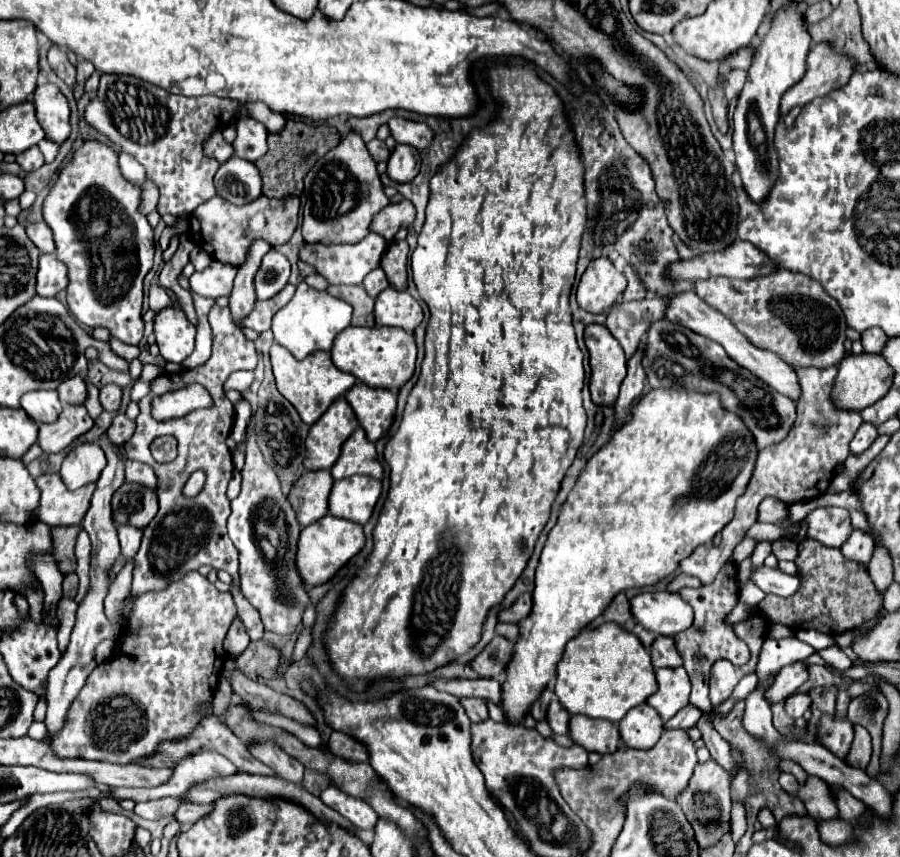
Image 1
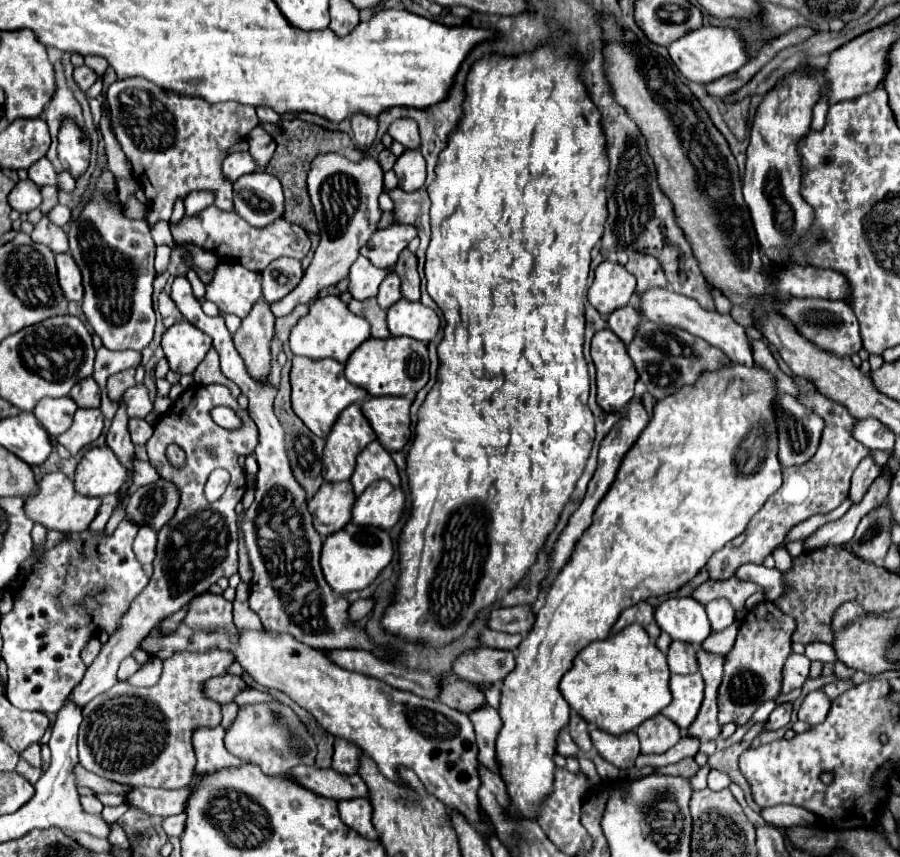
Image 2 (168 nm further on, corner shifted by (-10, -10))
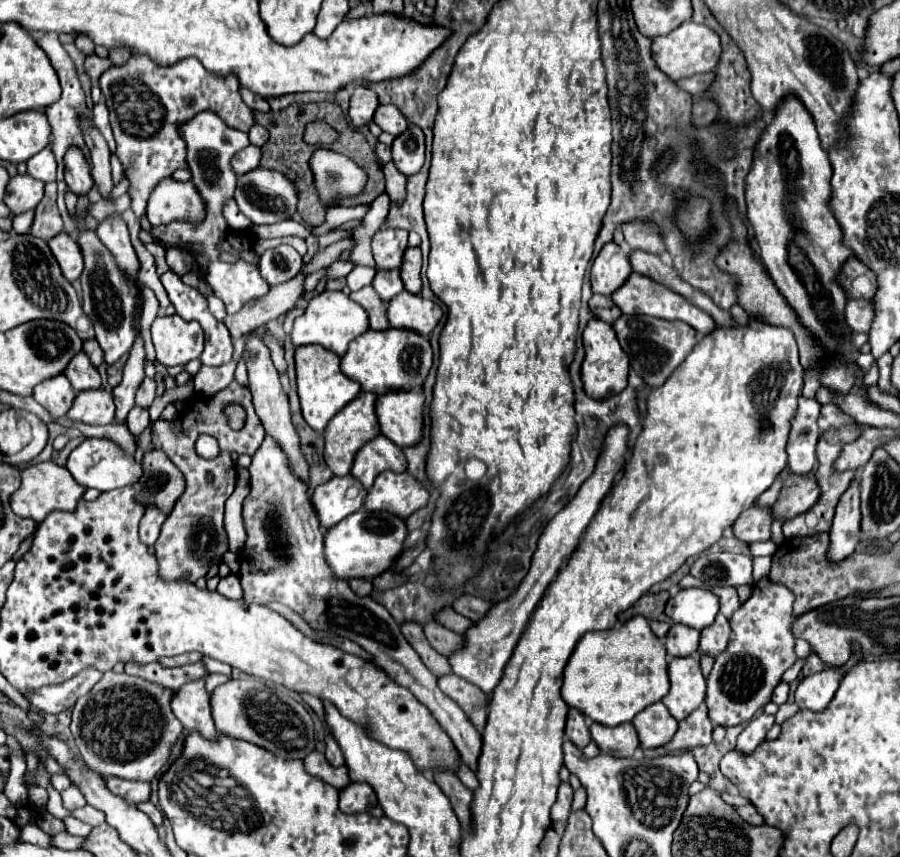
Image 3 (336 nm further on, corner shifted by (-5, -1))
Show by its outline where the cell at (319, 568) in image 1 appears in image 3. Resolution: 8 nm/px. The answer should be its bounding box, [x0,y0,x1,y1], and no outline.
[323,509,407,579]

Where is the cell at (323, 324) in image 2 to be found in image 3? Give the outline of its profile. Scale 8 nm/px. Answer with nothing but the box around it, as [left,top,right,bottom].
[291,289,369,355]

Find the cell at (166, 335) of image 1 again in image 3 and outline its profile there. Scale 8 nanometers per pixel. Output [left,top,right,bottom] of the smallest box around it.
[151,315,203,365]

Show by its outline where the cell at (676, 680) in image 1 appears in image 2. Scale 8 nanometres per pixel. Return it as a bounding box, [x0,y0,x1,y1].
[662,672,704,730]

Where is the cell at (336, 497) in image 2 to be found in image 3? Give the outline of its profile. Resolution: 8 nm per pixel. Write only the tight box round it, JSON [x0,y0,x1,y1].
[311,475,365,529]

